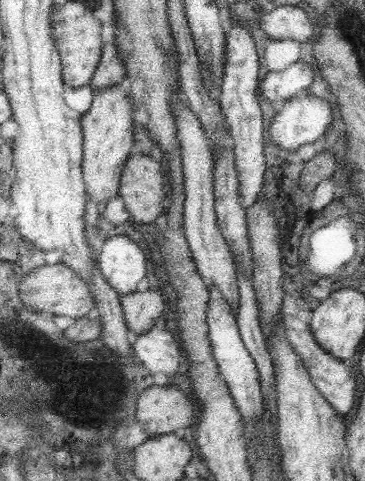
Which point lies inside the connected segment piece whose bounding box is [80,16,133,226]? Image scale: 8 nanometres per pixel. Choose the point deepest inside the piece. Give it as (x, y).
(106, 127)

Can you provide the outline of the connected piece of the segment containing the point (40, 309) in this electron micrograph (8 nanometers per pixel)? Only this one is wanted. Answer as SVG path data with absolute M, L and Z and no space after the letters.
M53 264L53 266L41 266L31 270L23 282L19 282L17 286L17 294L19 300L25 308L31 311L45 315L54 315L71 318L73 320L85 317L94 313L93 301L87 283L83 283L83 279L79 279L73 271L61 264Z

